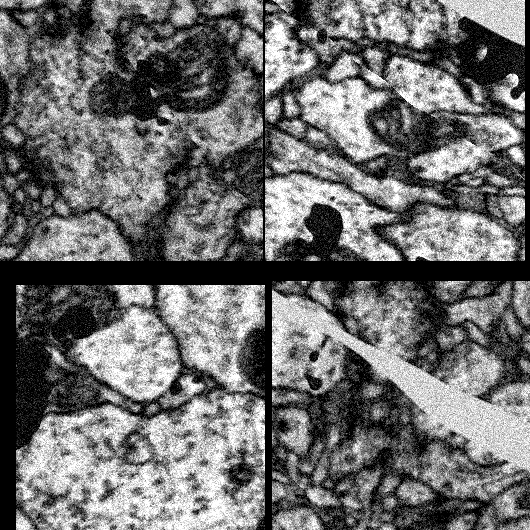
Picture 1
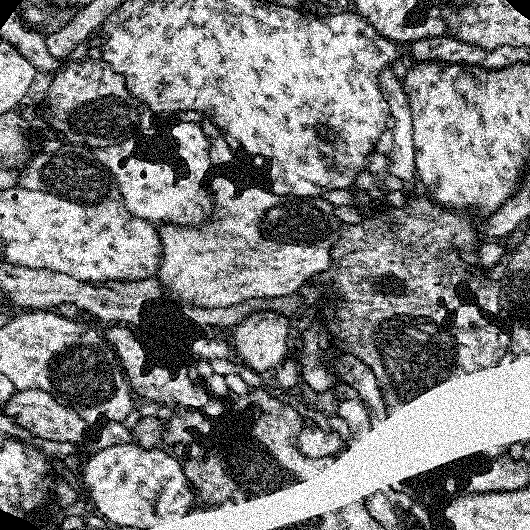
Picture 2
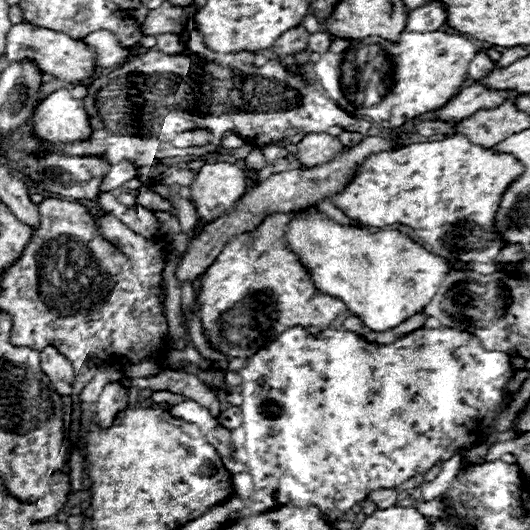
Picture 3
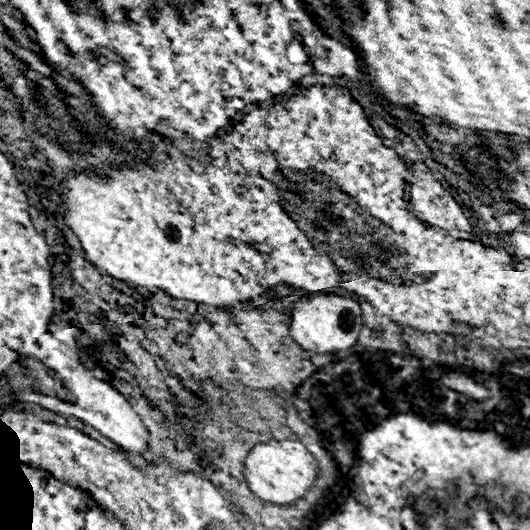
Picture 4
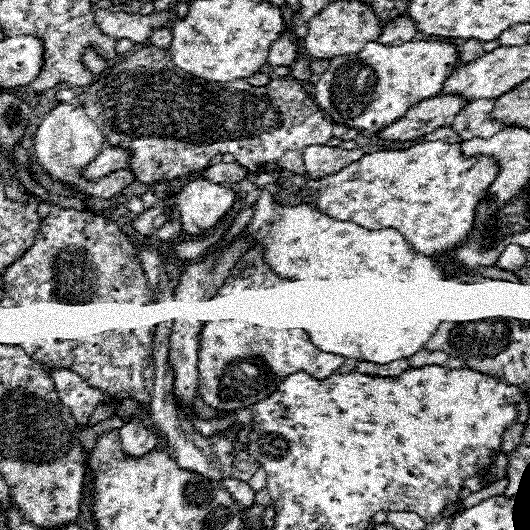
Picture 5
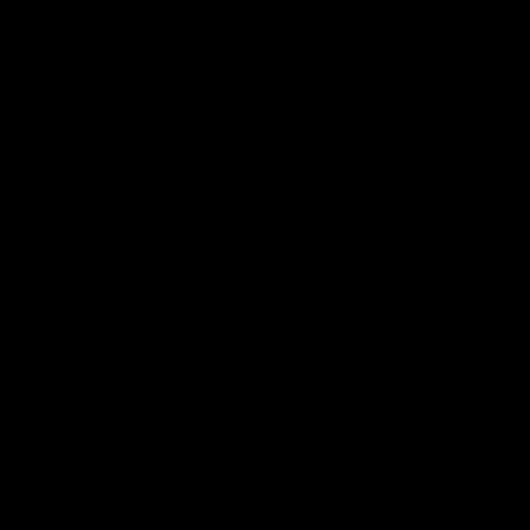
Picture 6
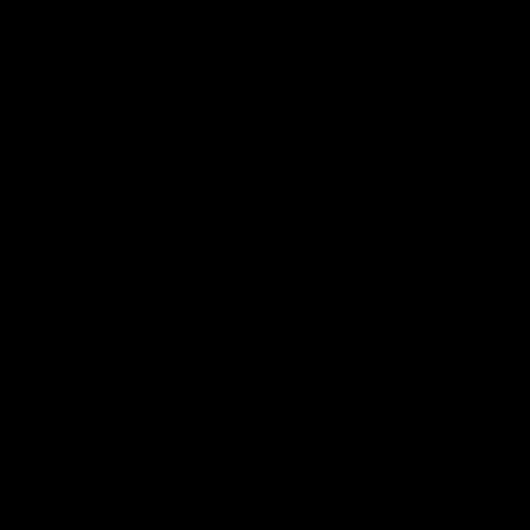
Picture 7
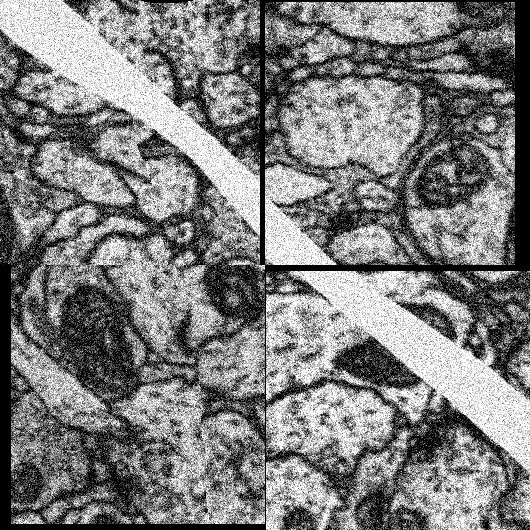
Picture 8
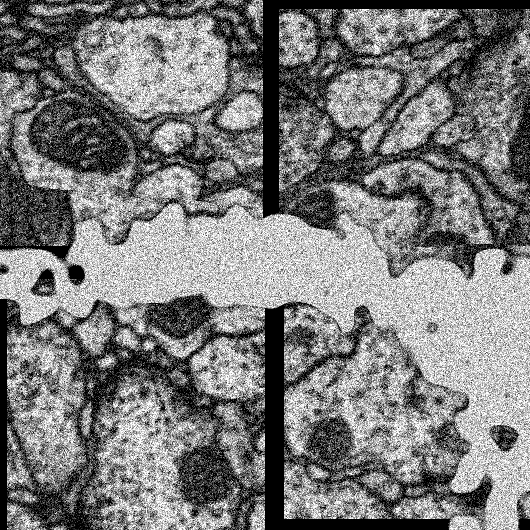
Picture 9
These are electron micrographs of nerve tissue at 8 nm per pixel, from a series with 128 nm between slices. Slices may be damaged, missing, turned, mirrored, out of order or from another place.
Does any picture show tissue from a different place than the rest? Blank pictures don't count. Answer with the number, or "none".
4

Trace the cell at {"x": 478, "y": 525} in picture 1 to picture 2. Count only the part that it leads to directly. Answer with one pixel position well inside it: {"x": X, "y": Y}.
{"x": 358, "y": 374}

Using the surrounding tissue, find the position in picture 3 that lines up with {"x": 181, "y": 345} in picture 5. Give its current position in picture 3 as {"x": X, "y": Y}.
{"x": 173, "y": 298}

